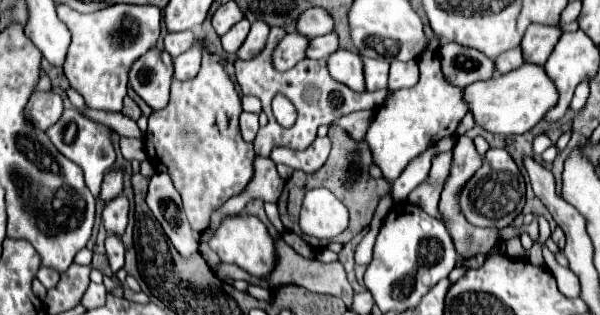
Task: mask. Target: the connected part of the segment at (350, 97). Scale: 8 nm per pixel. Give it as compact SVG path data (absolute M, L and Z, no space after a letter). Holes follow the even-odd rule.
M272 27L270 29L270 35L266 39L266 47L254 57L254 59L248 59L248 61L242 61L238 59L236 61L236 81L240 85L240 91L242 95L256 95L260 101L262 101L262 111L268 115L268 125L266 129L260 129L256 139L254 139L254 149L256 149L256 155L260 157L268 157L272 147L274 145L286 145L286 147L292 147L292 149L304 149L308 147L314 139L316 139L316 129L320 125L330 125L334 119L342 117L342 115L348 115L352 111L364 111L364 109L378 109L386 95L388 95L388 89L382 89L382 91L364 91L364 93L356 93L352 91L350 87L334 81L330 75L328 75L328 69L326 69L326 60L314 60L304 59L302 63L296 63L296 67L292 67L290 71L286 73L278 73L274 67L272 67L272 51L276 47L276 43L284 37L284 29L278 29L278 27ZM276 93L284 93L298 109L298 121L292 129L284 129L276 123L274 115L272 115L272 109L270 109L270 101Z

